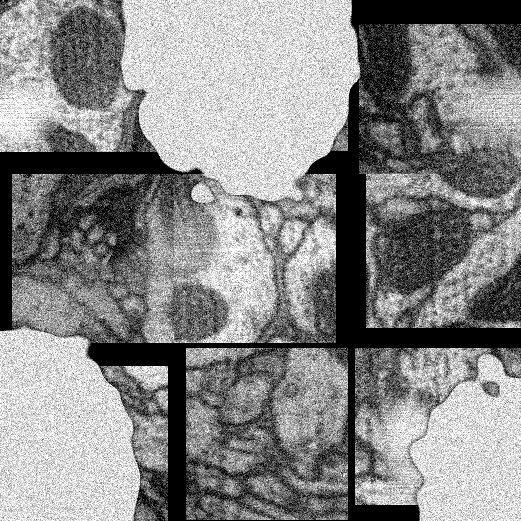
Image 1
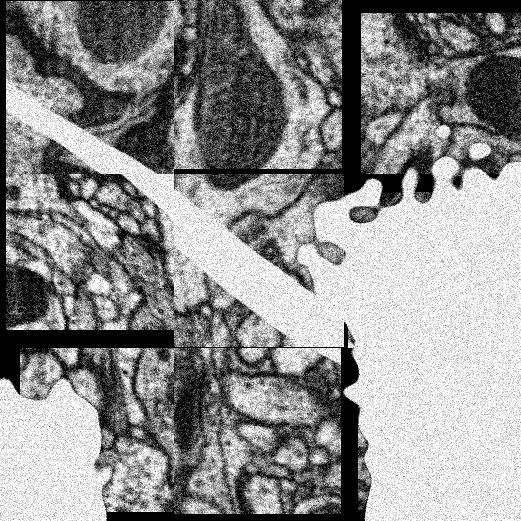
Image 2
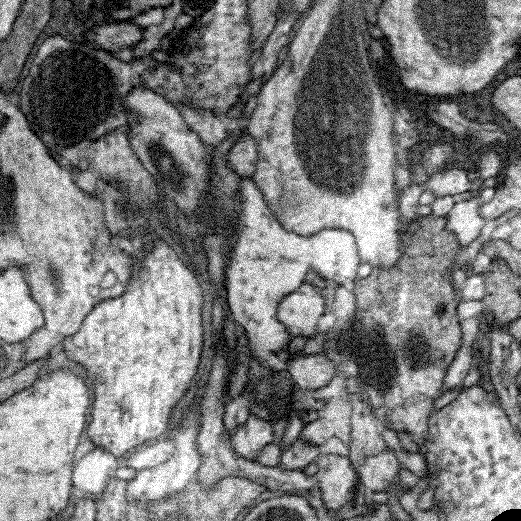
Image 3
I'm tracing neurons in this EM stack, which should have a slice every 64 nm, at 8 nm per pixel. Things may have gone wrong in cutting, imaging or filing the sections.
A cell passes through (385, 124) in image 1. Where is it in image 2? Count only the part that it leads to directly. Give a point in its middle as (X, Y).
(463, 40)

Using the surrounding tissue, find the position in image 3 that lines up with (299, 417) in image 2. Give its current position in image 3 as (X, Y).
(288, 415)

